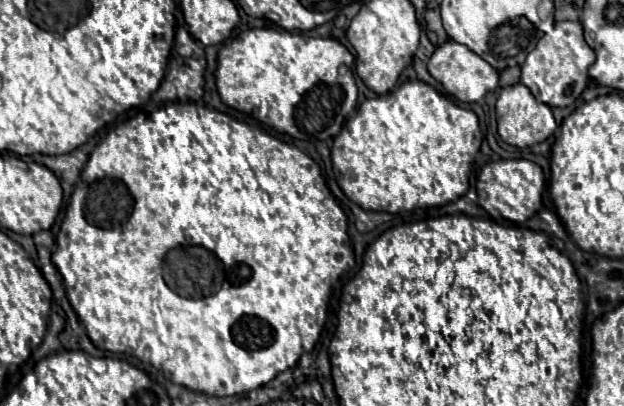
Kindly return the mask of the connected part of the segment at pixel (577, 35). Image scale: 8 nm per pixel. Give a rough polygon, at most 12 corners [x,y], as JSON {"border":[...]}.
{"border":[[560,21],[522,63],[520,83],[550,107],[588,85],[594,51]]}

